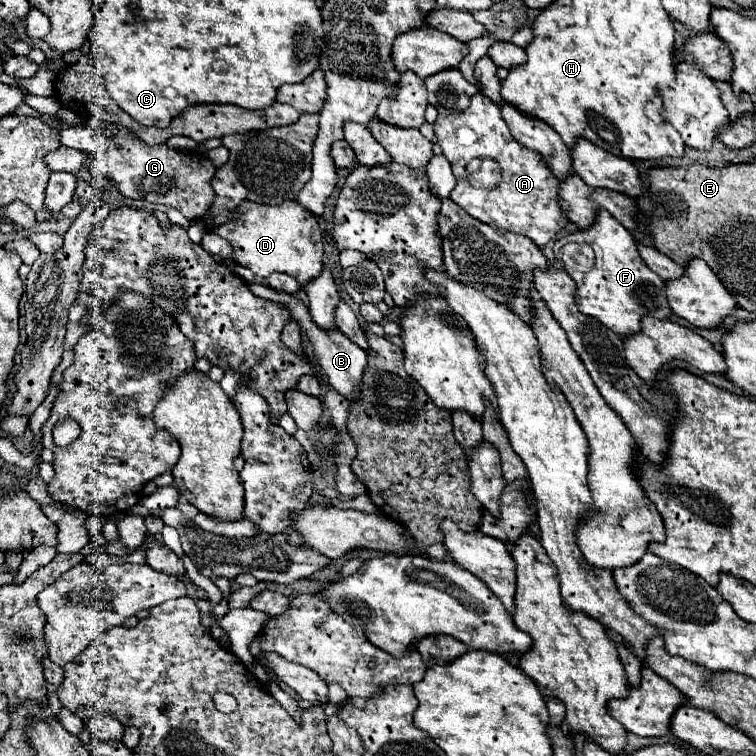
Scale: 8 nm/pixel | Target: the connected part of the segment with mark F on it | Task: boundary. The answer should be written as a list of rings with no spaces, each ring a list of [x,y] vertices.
[[[600,210],[592,226],[566,234],[554,242],[554,254],[560,254],[560,248],[568,242],[586,242],[596,254],[596,264],[587,273],[568,271],[576,282],[576,306],[584,314],[592,314],[604,326],[616,334],[634,334],[640,332],[640,318],[652,314],[656,318],[670,318],[672,310],[666,302],[664,282],[656,276],[640,258],[636,240],[608,210]]]

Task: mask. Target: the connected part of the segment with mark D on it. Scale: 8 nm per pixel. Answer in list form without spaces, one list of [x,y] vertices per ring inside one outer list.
[[[244,200],[222,226],[214,228],[214,232],[232,244],[236,264],[250,268],[260,278],[268,278],[272,272],[284,272],[298,278],[300,284],[306,284],[322,270],[324,250],[318,218],[296,200],[278,206]]]

